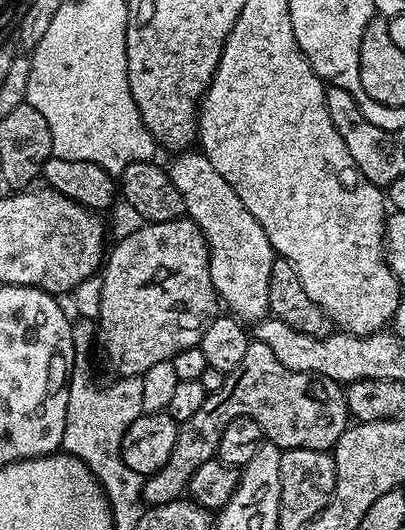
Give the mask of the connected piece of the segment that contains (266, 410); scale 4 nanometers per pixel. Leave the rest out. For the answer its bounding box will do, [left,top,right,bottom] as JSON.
[143,340,351,506]

